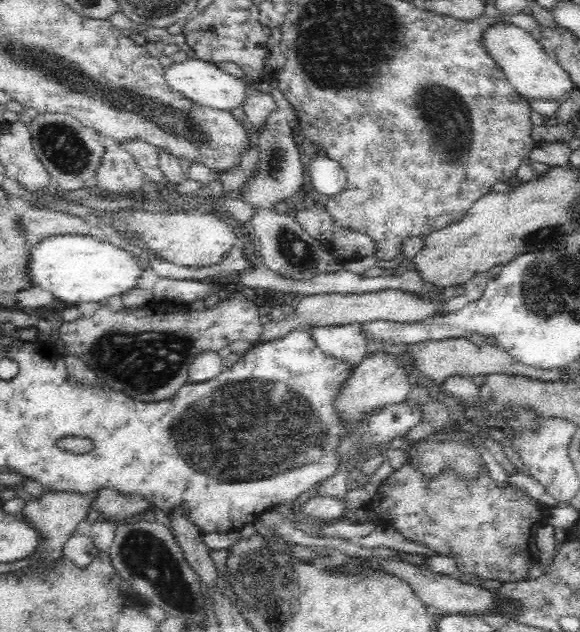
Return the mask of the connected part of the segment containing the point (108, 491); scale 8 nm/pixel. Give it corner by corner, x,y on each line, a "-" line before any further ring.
102,488
91,503
91,509
109,521
125,521
129,517
149,510
150,503
140,494
126,494
114,488

